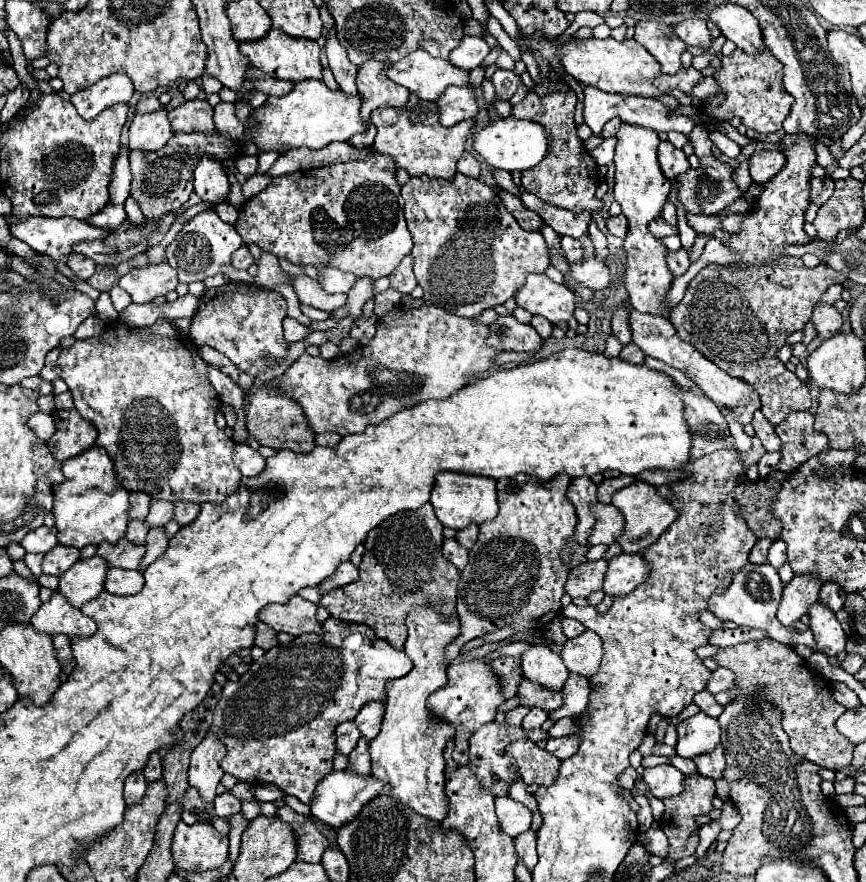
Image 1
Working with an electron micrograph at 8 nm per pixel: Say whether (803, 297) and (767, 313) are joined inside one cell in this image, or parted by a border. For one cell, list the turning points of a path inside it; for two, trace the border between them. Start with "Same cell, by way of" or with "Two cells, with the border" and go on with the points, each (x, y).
Same cell, by way of (782, 293)

